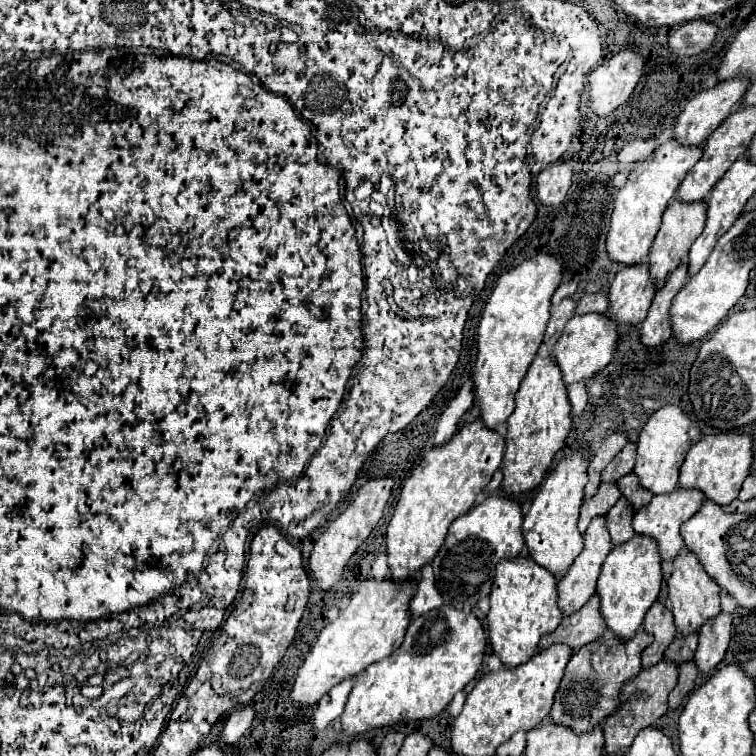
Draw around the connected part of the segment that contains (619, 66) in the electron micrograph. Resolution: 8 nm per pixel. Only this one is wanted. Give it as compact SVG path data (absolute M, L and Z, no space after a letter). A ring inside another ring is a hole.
M623 50L605 60L589 74L589 110L595 116L607 116L635 90L643 74L643 58L633 50Z

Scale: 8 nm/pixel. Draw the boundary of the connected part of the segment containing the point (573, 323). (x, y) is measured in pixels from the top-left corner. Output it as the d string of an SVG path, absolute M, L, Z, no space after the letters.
M589 312L589 314L573 316L565 326L563 336L559 338L559 342L553 348L553 358L563 372L565 384L587 380L593 374L597 374L599 370L603 370L613 360L619 338L621 338L619 324L611 322L611 318L607 318L607 314L591 314Z

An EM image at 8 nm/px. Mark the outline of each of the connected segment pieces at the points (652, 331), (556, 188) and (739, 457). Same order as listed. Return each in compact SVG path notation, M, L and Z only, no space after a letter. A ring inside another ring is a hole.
M681 262L675 272L669 274L665 286L655 294L653 304L649 308L649 314L641 328L641 340L645 346L659 346L671 336L671 322L669 322L669 308L675 298L675 294L683 288L687 282L689 266L687 262Z
M569 164L551 166L551 168L545 168L543 172L539 172L537 184L535 184L539 202L545 206L561 204L569 192L571 178L573 178L573 170Z
M709 434L701 438L695 446L689 448L687 458L681 466L679 486L681 488L699 488L707 498L715 500L721 506L727 506L739 496L741 484L749 476L753 464L753 438L749 434Z

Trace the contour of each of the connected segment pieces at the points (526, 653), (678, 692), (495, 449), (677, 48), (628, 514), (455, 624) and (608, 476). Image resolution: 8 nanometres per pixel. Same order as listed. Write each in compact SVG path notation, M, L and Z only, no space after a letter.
M517 556L511 560L505 558L503 562L499 562L489 598L489 642L491 648L501 656L501 662L509 668L527 662L535 654L539 638L553 632L563 618L559 610L557 580L547 568L535 564L531 556Z
M687 660L681 668L679 668L679 682L675 686L675 690L669 694L669 706L677 708L683 698L697 686L697 678L699 678L699 668L695 664L695 660Z
M475 418L465 422L453 438L431 448L423 456L421 464L405 482L395 514L387 526L389 568L395 582L415 578L421 566L437 554L447 536L449 524L473 506L475 496L491 482L495 470L501 466L503 454L505 438L487 428L481 418Z
M705 20L681 24L669 38L669 52L675 56L695 56L703 52L715 38L717 28Z
M619 498L617 504L607 512L607 528L613 544L623 544L635 536L635 530L631 530L633 514L635 510L631 510L631 502L627 502L627 498Z
M441 606L415 618L403 644L357 676L341 716L345 736L357 738L373 728L437 716L453 700L455 692L463 690L475 678L485 646L485 630L473 614Z
M627 442L627 446L609 462L607 470L603 470L601 478L603 482L619 480L621 476L633 472L633 466L635 466L635 442Z

